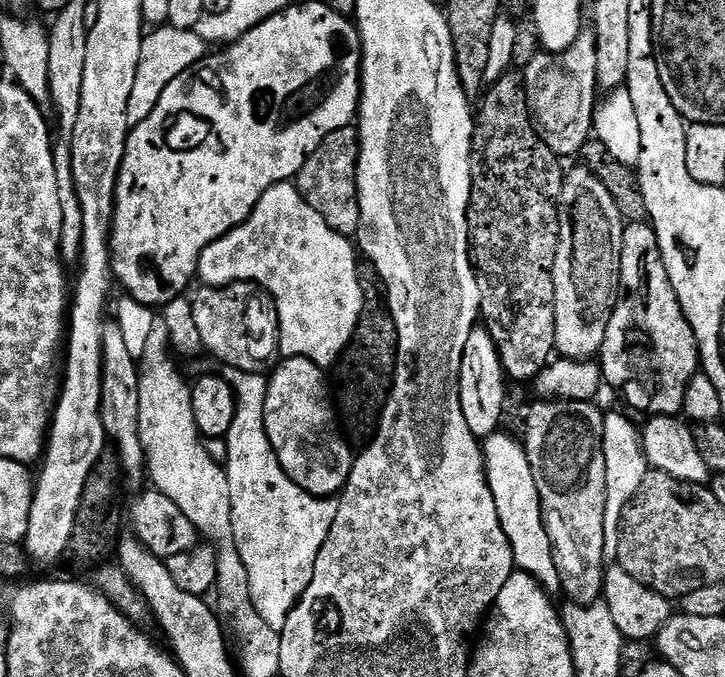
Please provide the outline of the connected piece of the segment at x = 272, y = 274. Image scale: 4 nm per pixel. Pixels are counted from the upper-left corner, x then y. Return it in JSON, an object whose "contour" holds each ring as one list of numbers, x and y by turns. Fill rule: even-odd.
{"contour":[[295,183,275,184,254,206,250,218,234,231,226,233,206,250,202,250,198,280,209,288,225,288,228,284,247,282,257,284,272,297,280,323,281,357,301,356,328,370,339,361,340,355,348,349,347,338,356,322,360,310,360,290,352,266,349,251,353,241,326,226,326,218,314,210,302,198]]}

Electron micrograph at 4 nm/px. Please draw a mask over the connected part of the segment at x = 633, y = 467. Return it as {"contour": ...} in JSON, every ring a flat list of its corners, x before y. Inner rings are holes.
{"contour":[[604,412,604,457,606,458,606,542,604,559,618,561,618,542,622,531,622,521,628,503,638,494,642,478,650,470,648,459,644,456,644,441,639,427,635,428,620,412]]}

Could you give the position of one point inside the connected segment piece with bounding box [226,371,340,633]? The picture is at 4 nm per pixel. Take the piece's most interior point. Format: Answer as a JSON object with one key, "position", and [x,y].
{"position":[279,529]}

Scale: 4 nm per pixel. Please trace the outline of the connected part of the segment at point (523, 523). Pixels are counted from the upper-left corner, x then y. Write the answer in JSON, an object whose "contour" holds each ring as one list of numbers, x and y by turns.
{"contour":[[495,432,485,437,482,444,484,468,488,485,494,496,495,509,502,522,502,530,506,530,506,538,510,542,510,550,515,567,530,575,543,586,545,592,556,594,561,591,560,571,552,553,550,534,542,518,541,499,538,498,537,482,534,481,533,470,530,469,524,445,503,432]]}

